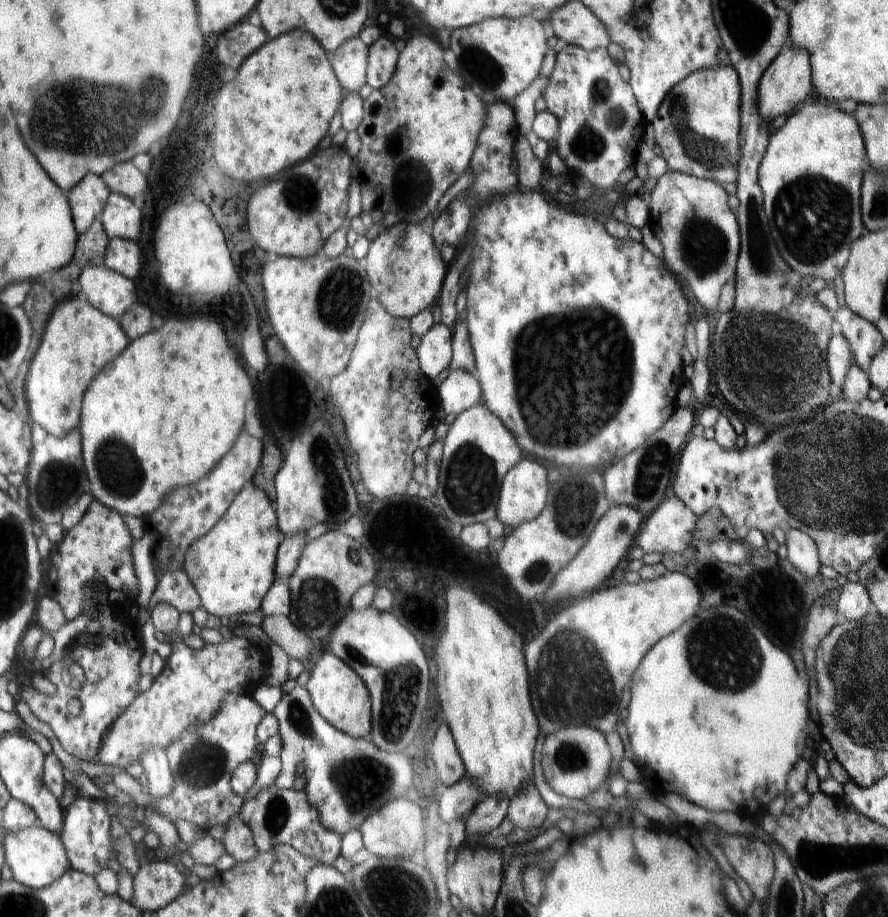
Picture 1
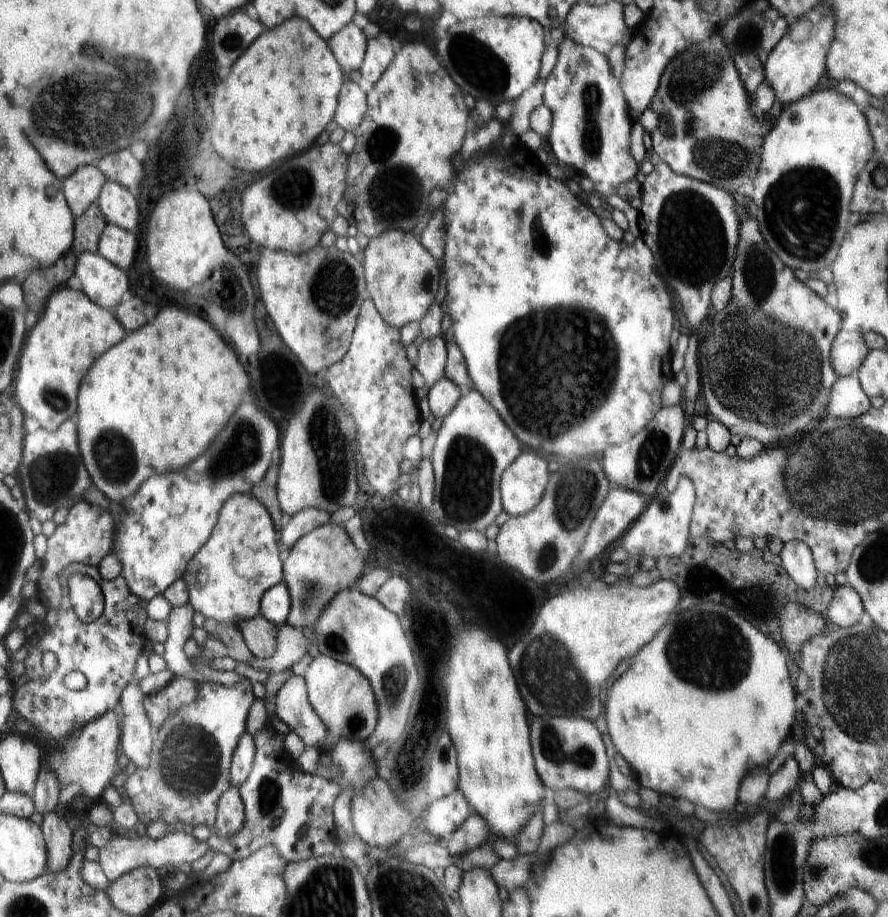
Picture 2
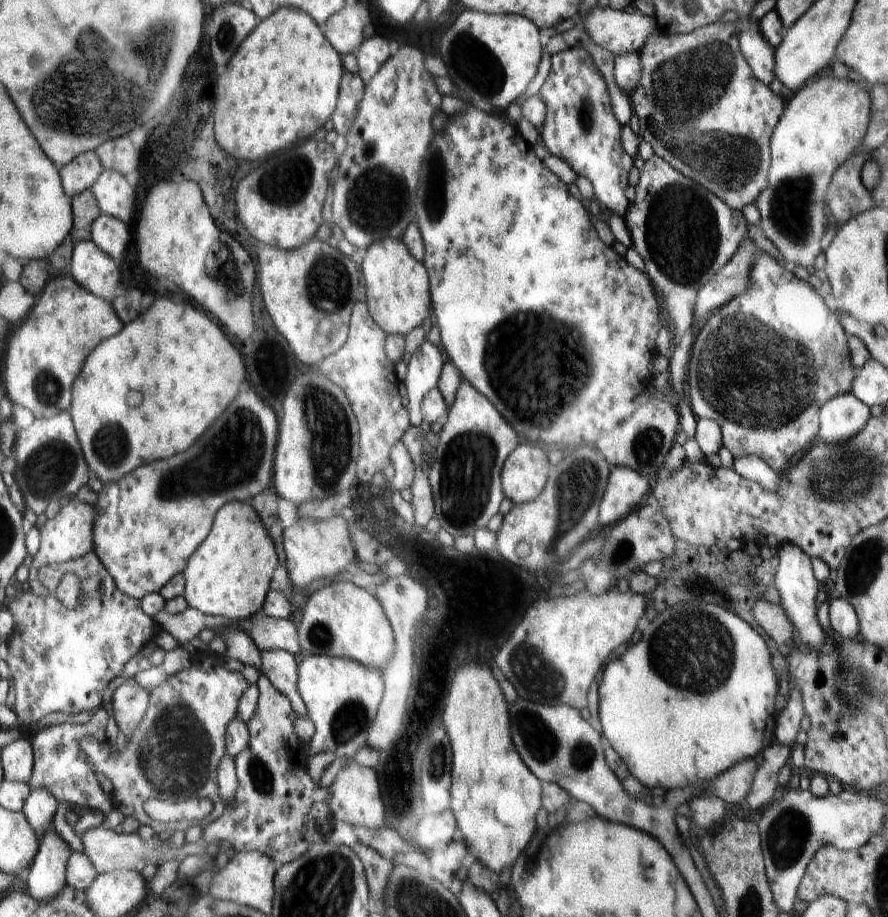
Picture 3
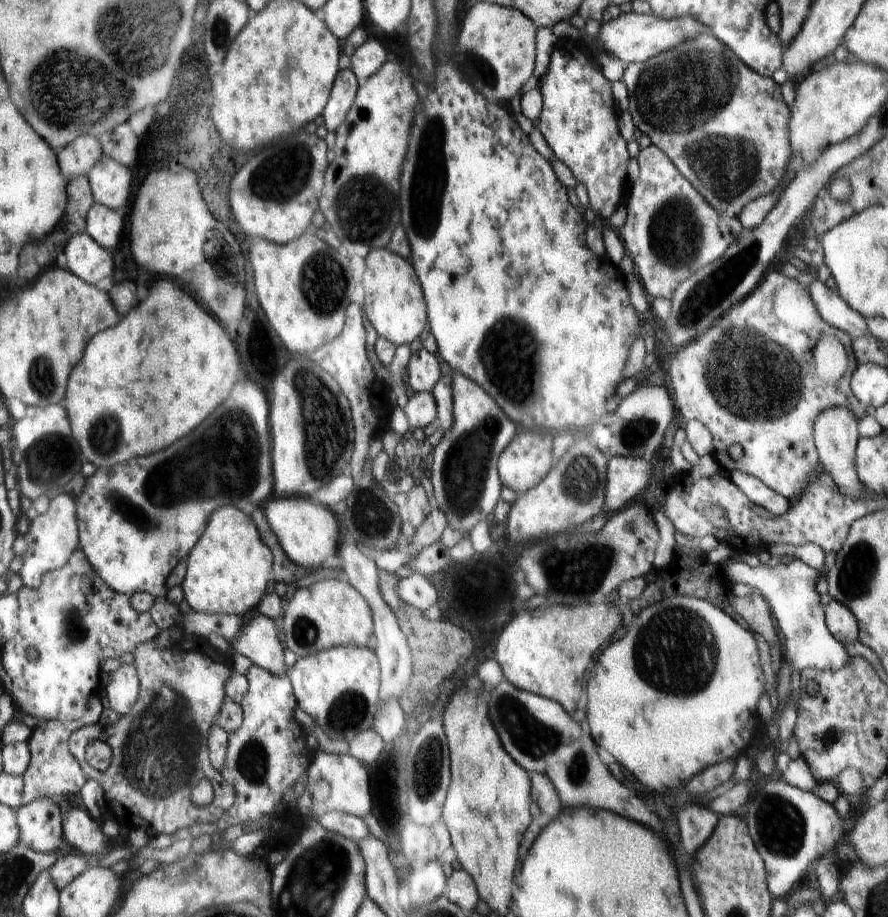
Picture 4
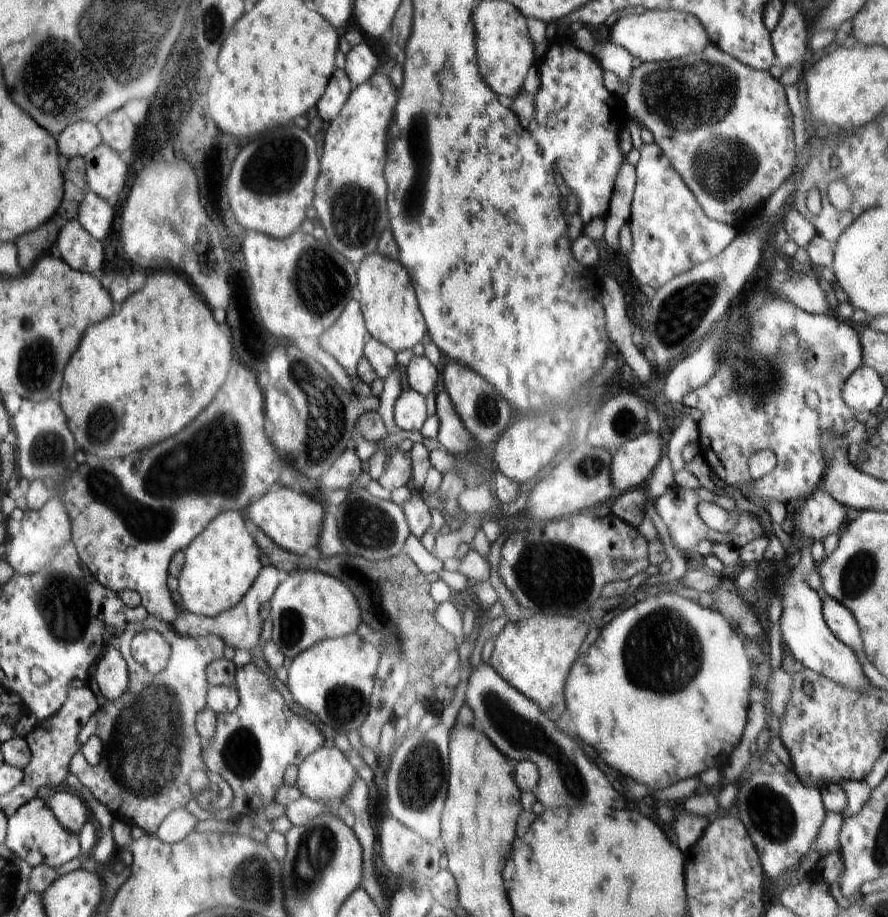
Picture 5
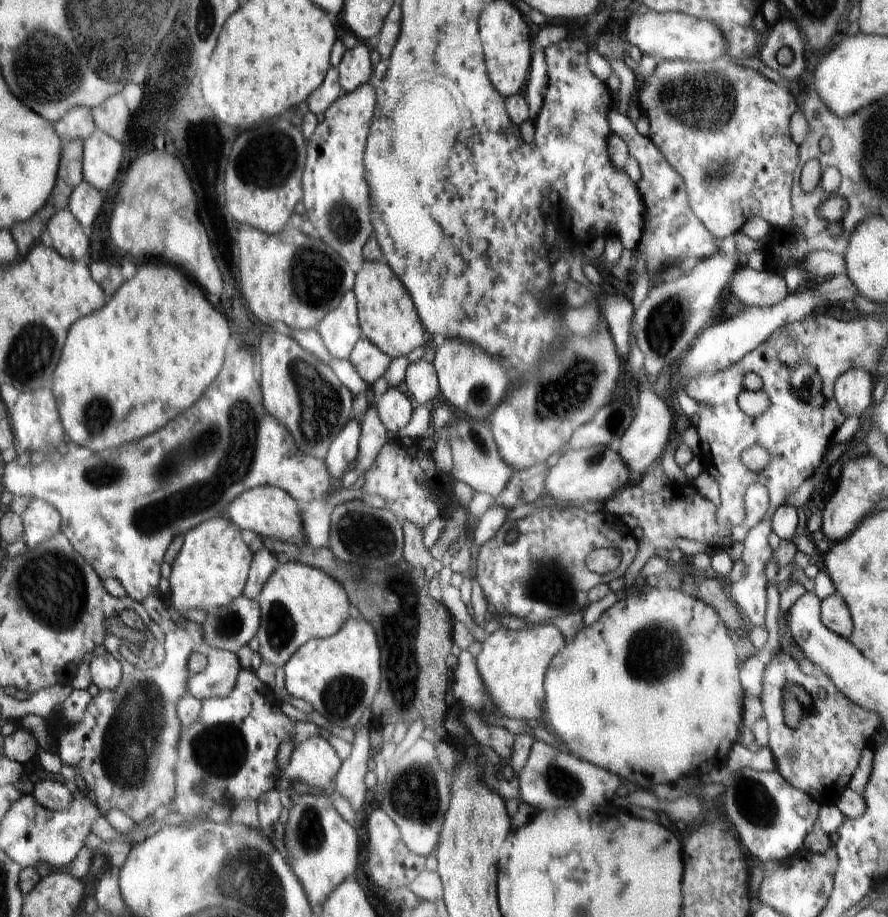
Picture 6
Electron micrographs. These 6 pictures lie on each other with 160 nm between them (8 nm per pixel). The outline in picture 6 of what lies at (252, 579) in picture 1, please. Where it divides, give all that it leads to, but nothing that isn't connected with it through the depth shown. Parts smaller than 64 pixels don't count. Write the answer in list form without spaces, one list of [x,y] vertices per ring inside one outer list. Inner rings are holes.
[[[223,515],[208,519],[183,536],[180,552],[172,564],[170,599],[178,612],[186,610],[209,611],[214,607],[227,607],[238,599],[246,588],[246,578],[253,553],[242,540],[238,528],[234,528]]]

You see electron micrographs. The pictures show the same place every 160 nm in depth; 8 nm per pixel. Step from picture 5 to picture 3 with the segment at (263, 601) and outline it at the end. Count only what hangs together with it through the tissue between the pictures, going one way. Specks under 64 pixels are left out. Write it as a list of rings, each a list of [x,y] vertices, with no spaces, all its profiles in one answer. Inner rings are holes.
[[[260,650],[260,656],[262,656],[262,670],[274,688],[279,689],[284,696],[288,696],[297,718],[306,716],[306,706],[296,690],[298,658],[286,650],[270,650],[270,652]]]

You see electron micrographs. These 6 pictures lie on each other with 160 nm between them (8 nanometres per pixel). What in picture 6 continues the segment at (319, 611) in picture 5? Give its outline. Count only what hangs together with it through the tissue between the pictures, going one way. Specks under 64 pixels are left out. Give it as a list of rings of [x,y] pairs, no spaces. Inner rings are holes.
[[[290,561],[281,564],[268,579],[258,601],[261,623],[256,636],[260,641],[262,660],[282,668],[308,640],[334,636],[350,618],[349,598],[344,587],[317,568]]]

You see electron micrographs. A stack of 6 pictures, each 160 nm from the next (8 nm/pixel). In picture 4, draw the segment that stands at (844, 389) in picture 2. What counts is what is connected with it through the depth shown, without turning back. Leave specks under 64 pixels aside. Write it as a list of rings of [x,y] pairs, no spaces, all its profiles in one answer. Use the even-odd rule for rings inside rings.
[[[826,408],[812,426],[820,469],[832,476],[832,480],[838,486],[838,492],[856,500],[860,496],[864,497],[864,486],[862,486],[862,480],[858,478],[855,466],[856,448],[860,438],[857,430],[858,424],[859,420],[854,418],[854,414],[848,408]]]

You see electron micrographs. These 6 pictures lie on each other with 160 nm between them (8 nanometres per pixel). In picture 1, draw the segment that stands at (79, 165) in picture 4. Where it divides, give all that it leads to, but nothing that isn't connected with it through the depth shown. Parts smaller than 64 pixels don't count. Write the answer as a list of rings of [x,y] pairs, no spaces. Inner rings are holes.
[[[90,173],[73,189],[70,189],[72,196],[72,216],[76,216],[76,232],[84,235],[91,228],[91,224],[103,212],[111,196],[111,189],[102,176]]]

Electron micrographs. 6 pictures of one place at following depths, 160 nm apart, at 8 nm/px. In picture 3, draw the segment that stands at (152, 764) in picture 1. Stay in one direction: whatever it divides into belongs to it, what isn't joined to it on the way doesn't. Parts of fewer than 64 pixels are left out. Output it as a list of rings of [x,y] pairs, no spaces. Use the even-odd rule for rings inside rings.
[[[126,678],[124,682],[116,688],[114,696],[112,696],[112,708],[114,709],[114,717],[118,723],[118,729],[127,738],[130,738],[138,726],[138,722],[142,720],[144,712],[148,710],[147,691],[140,686],[138,678]]]

